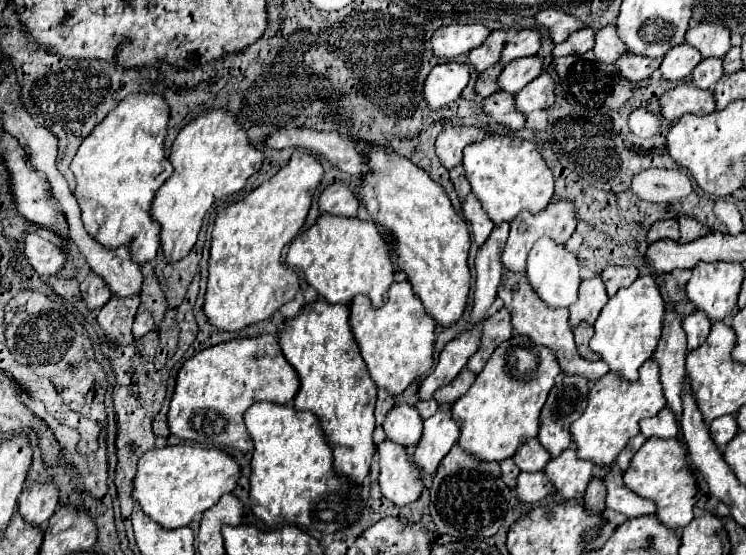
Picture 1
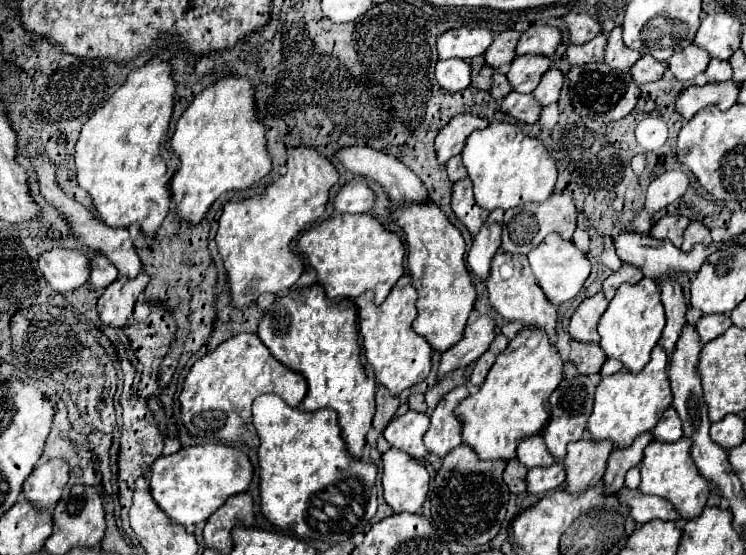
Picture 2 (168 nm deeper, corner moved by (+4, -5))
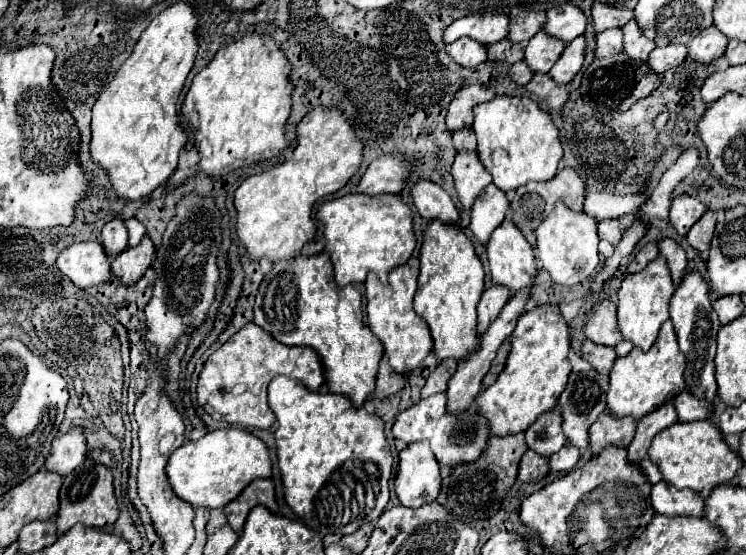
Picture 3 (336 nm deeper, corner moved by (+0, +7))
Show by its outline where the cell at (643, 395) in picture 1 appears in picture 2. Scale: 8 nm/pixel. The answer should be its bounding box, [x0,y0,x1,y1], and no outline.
[587,346,671,448]

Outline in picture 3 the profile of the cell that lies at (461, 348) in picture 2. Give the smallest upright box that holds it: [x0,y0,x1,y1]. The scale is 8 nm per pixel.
[477,286,511,336]

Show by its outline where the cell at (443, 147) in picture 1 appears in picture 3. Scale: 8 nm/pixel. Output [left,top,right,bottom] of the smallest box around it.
[445,86,495,134]

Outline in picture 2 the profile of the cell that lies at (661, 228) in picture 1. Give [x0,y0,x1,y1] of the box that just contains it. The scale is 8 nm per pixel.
[651,216,689,248]

